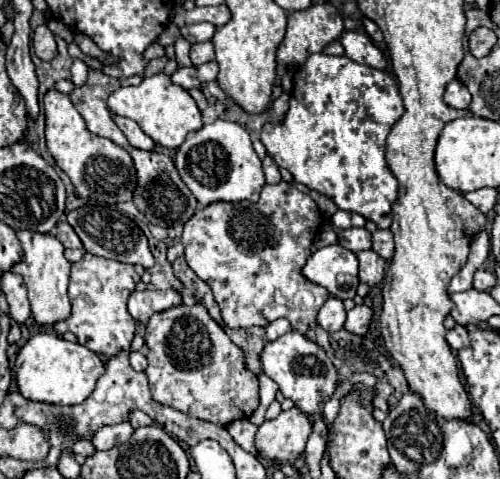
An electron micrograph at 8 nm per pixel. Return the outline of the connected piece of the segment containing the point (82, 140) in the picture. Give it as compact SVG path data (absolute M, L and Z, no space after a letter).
M48 90L44 96L44 114L46 114L46 146L56 164L70 176L76 194L86 200L98 200L108 204L128 202L134 196L136 188L136 168L132 156L122 146L114 144L108 138L100 138L88 132L84 118L74 108L70 98L58 90Z

